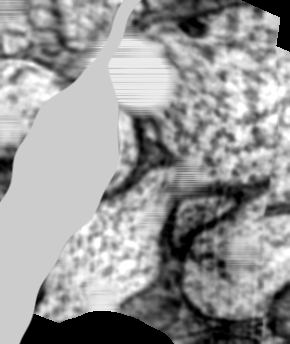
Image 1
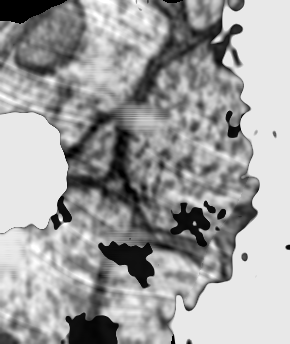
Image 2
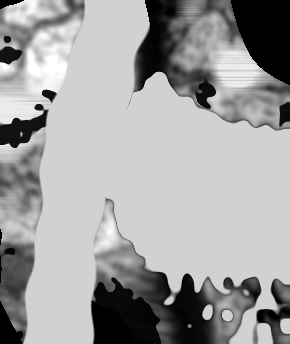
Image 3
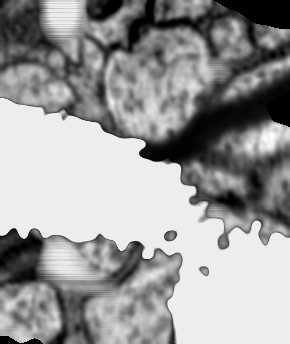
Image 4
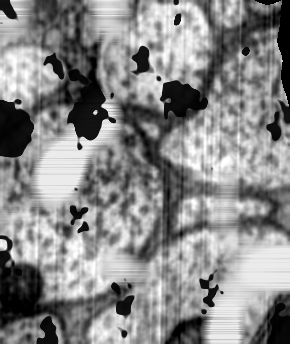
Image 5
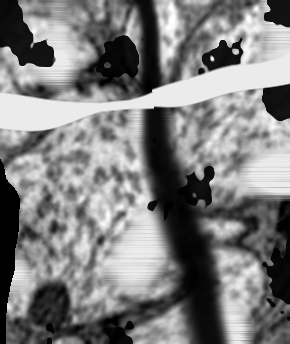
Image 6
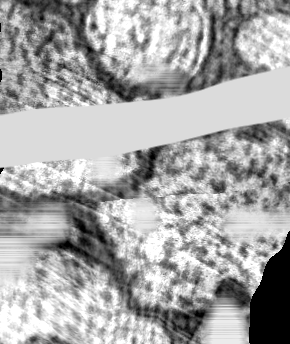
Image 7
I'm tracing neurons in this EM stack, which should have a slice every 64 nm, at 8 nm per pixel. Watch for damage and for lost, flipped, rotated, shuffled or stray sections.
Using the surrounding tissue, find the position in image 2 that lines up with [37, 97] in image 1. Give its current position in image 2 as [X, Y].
[165, 261]

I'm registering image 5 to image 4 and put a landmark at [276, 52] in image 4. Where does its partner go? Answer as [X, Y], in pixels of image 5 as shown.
[269, 19]

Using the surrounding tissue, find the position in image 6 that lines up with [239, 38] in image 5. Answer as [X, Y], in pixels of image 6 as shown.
[208, 19]

